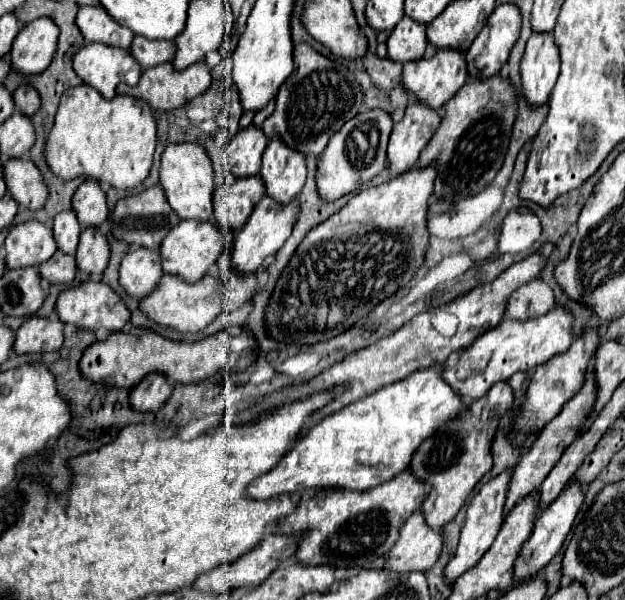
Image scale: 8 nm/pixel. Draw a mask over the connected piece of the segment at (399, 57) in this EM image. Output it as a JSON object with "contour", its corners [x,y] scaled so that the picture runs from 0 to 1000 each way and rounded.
{"contour":[[[646,28],[624,55],[618,78],[621,78],[621,98],[634,105],[650,105],[650,102],[669,102],[675,98],[682,85],[685,68],[678,68],[678,42],[666,42],[662,35],[653,35]]]}

